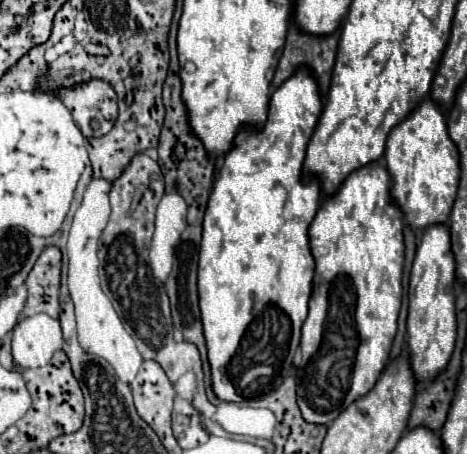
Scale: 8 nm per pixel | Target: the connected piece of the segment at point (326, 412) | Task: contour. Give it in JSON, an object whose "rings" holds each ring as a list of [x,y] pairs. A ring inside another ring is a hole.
{"rings":[[[373,162],[355,170],[335,196],[321,202],[309,226],[315,258],[309,316],[301,328],[303,370],[297,378],[297,404],[303,420],[331,426],[357,398],[363,398],[389,360],[401,308],[403,222],[391,204],[389,172]]]}

